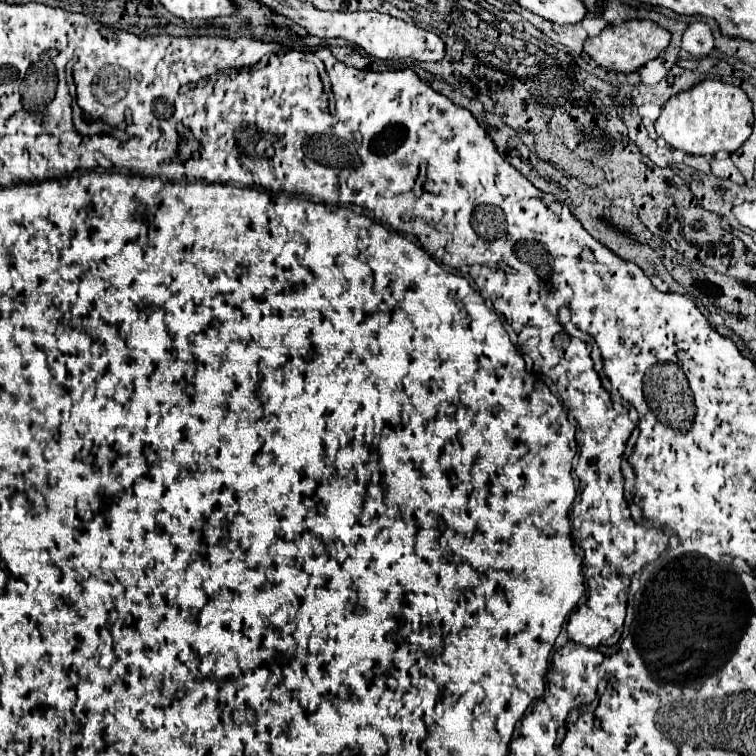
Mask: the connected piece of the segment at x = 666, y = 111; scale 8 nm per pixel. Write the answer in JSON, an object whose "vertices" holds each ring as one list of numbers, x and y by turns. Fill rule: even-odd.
{"vertices":[[704,80,686,92,678,92,677,96,672,96,664,104,660,118,656,120,656,134,664,138,672,148,680,148,686,154,706,156,706,154,716,154,718,150,724,152,738,150,738,140,742,146,746,138,752,134,752,122,754,122,752,104,742,88,720,80],[718,136,722,140,718,140]]}

